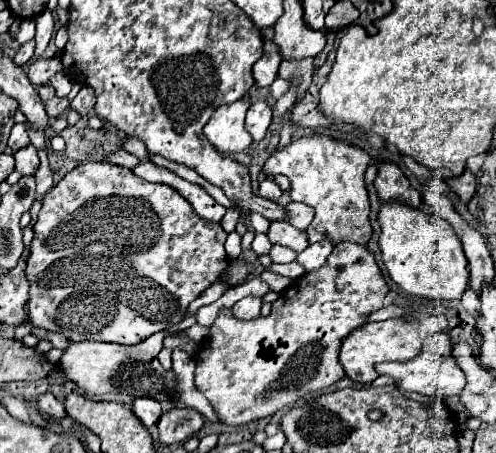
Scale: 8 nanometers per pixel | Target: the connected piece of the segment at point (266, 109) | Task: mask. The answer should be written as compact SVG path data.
M256 101L248 107L246 113L246 131L252 135L254 141L260 141L266 135L266 129L272 121L272 109L264 101Z

